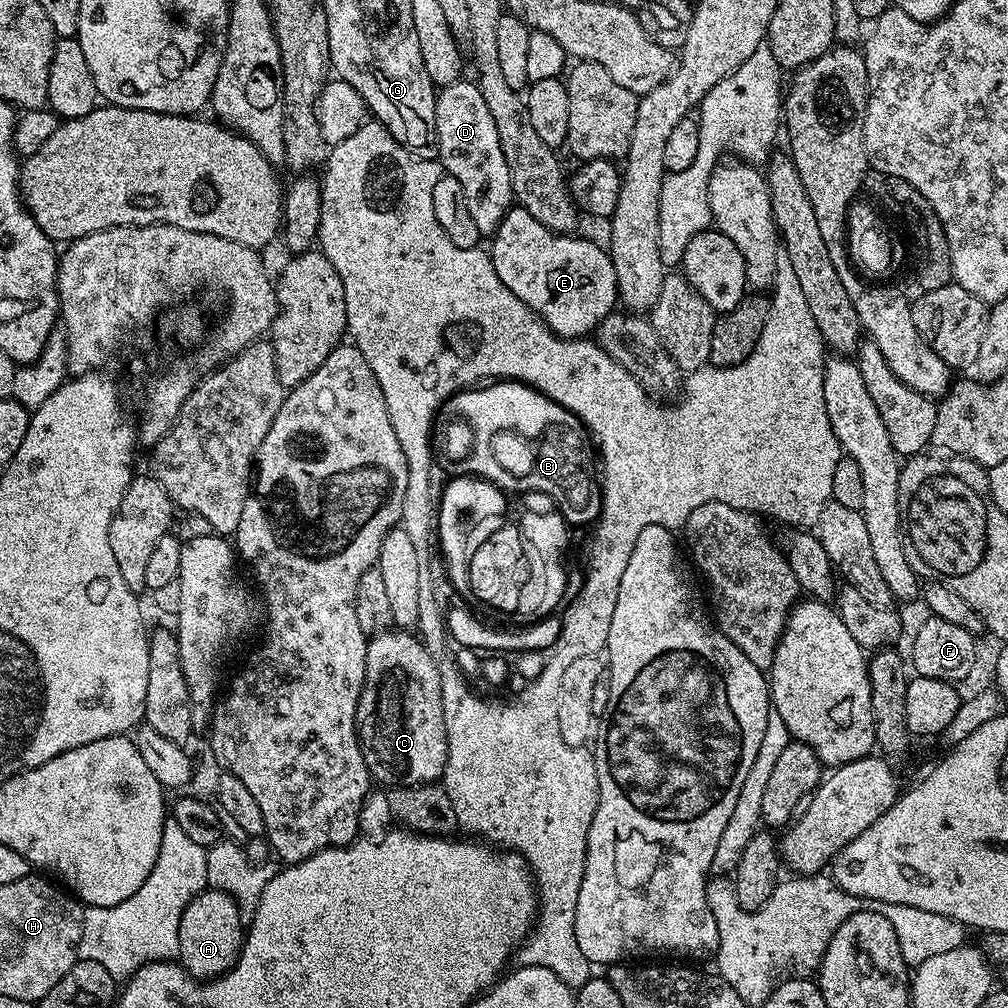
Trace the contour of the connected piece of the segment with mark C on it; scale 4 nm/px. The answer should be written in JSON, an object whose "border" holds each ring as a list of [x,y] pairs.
{"border":[[[389,630],[369,639],[364,689],[356,711],[356,734],[360,738],[360,753],[373,781],[381,780],[388,784],[384,786],[405,788],[415,784],[435,784],[443,777],[448,743],[442,714],[440,675],[419,635],[408,630]]]}

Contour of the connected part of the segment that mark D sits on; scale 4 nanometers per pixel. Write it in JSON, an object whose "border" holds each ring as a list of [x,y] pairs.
{"border":[[[461,78],[453,84],[445,84],[436,94],[436,151],[443,171],[447,175],[458,178],[462,190],[466,193],[466,206],[470,215],[478,225],[482,234],[499,233],[500,223],[506,214],[514,207],[512,194],[512,175],[506,162],[506,154],[502,154],[500,132],[494,127],[494,118],[486,101],[482,99],[482,90],[468,78]]]}

